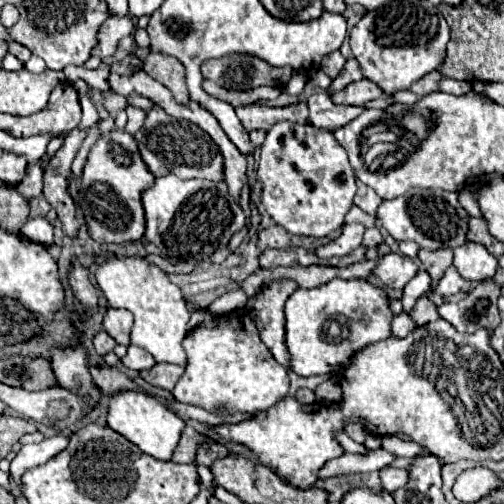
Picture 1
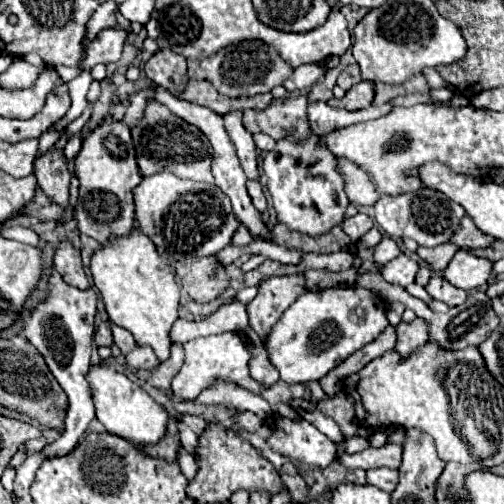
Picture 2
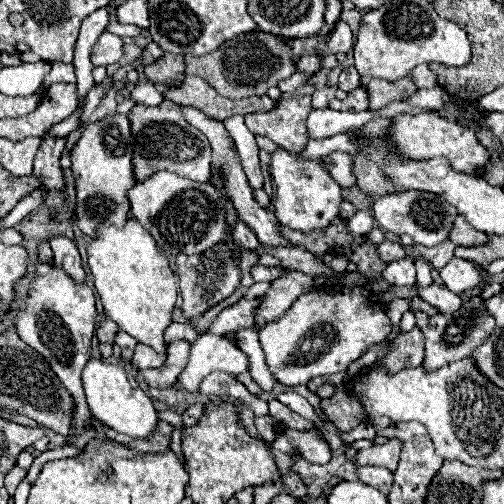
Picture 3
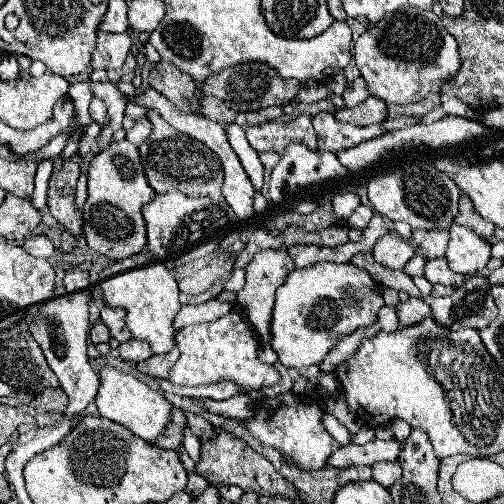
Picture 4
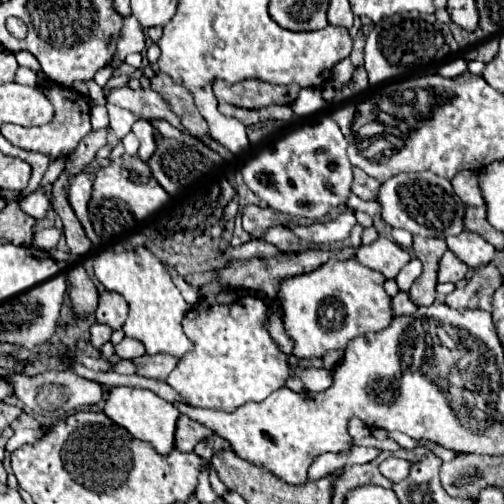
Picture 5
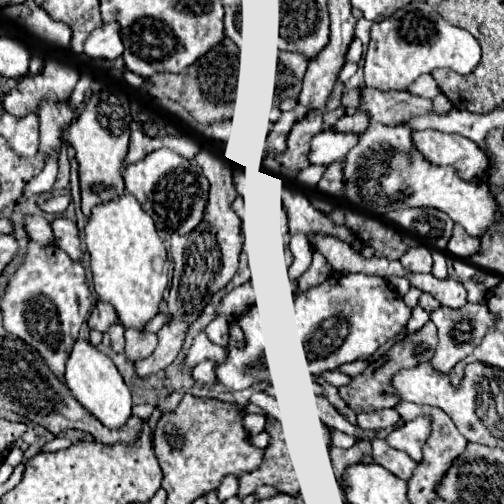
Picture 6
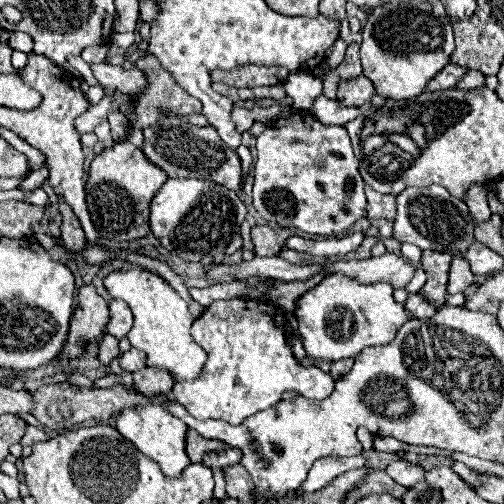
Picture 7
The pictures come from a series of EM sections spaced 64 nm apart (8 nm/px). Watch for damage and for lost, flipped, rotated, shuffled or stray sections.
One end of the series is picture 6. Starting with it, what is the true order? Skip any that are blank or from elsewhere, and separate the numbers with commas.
6, 3, 2, 4, 1, 5, 7

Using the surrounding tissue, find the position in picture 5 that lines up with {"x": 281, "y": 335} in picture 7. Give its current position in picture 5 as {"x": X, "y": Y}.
{"x": 275, "y": 323}

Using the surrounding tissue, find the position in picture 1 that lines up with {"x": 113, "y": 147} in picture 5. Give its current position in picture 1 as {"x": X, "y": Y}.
{"x": 104, "y": 130}

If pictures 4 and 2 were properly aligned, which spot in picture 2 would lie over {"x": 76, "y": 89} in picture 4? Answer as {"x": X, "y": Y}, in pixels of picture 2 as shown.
{"x": 73, "y": 80}

